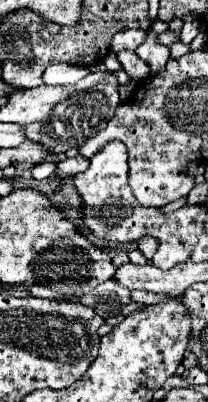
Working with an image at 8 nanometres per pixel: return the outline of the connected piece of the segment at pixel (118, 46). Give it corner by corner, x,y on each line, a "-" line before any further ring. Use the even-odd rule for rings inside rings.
122,30
114,36
112,40
112,52
120,52
120,50
136,50
138,44
142,44
146,40
144,30

